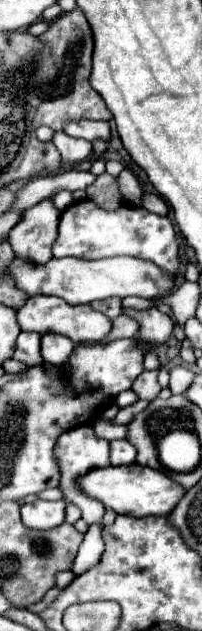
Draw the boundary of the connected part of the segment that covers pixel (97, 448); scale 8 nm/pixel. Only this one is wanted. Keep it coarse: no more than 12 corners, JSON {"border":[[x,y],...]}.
{"border":[[92,427],[62,433],[56,449],[64,499],[88,525],[104,505],[82,495],[78,479],[110,465],[110,443]]}

